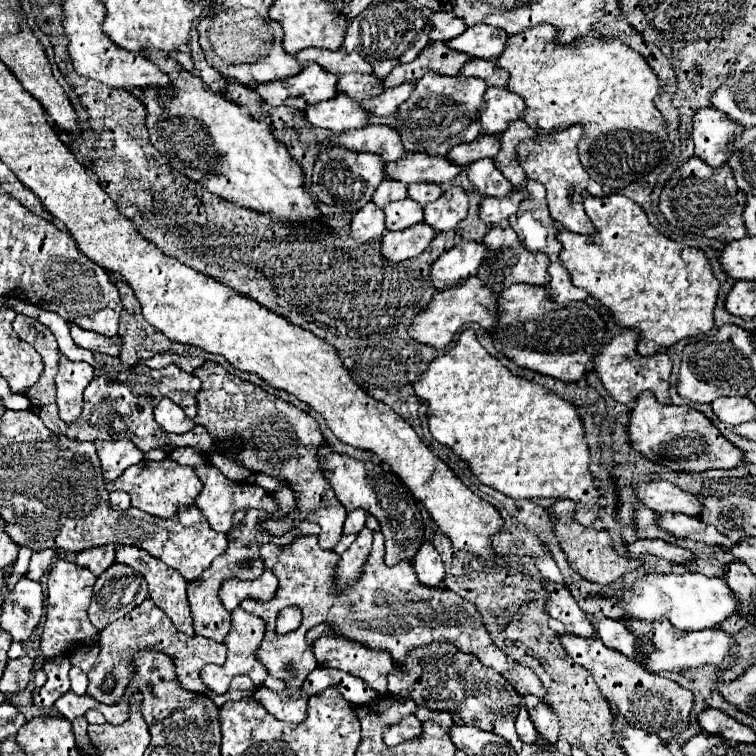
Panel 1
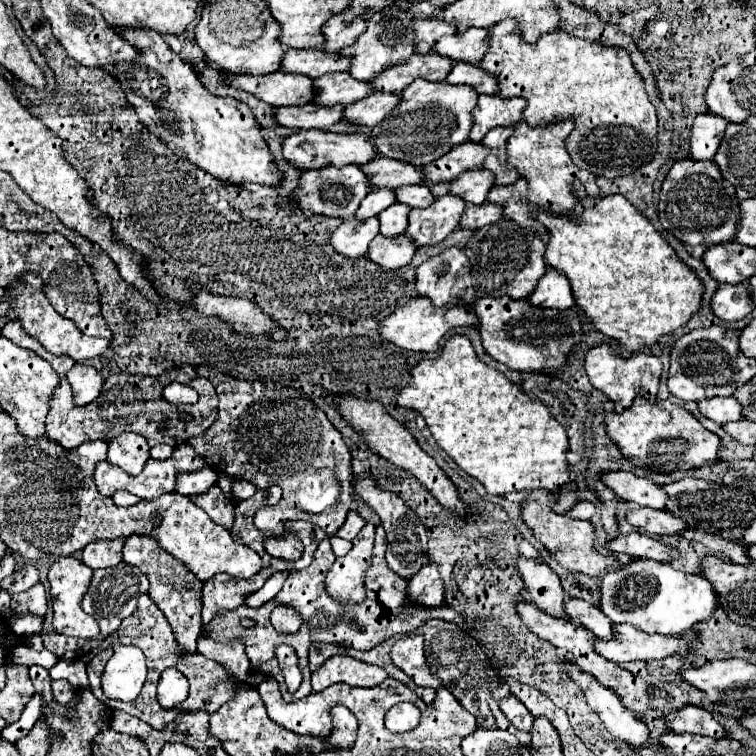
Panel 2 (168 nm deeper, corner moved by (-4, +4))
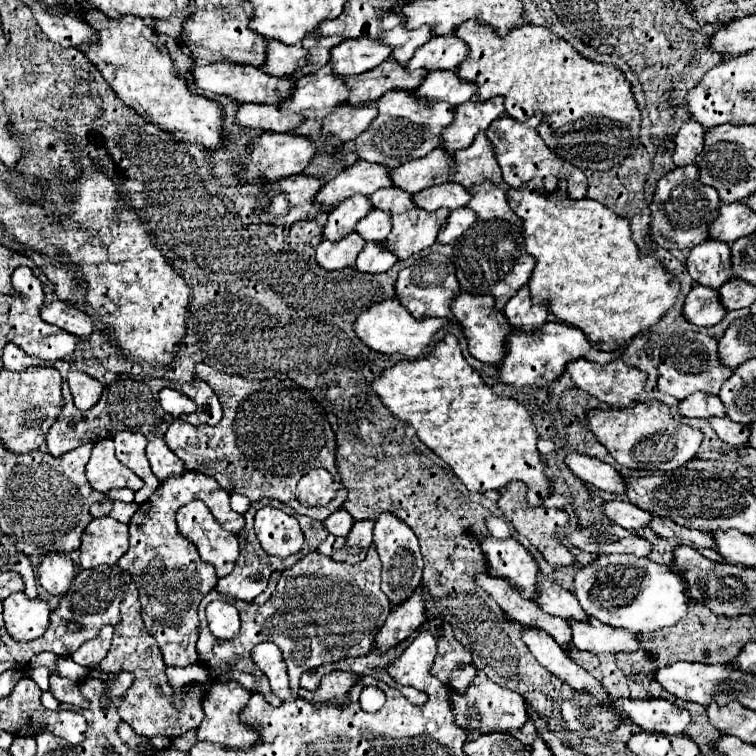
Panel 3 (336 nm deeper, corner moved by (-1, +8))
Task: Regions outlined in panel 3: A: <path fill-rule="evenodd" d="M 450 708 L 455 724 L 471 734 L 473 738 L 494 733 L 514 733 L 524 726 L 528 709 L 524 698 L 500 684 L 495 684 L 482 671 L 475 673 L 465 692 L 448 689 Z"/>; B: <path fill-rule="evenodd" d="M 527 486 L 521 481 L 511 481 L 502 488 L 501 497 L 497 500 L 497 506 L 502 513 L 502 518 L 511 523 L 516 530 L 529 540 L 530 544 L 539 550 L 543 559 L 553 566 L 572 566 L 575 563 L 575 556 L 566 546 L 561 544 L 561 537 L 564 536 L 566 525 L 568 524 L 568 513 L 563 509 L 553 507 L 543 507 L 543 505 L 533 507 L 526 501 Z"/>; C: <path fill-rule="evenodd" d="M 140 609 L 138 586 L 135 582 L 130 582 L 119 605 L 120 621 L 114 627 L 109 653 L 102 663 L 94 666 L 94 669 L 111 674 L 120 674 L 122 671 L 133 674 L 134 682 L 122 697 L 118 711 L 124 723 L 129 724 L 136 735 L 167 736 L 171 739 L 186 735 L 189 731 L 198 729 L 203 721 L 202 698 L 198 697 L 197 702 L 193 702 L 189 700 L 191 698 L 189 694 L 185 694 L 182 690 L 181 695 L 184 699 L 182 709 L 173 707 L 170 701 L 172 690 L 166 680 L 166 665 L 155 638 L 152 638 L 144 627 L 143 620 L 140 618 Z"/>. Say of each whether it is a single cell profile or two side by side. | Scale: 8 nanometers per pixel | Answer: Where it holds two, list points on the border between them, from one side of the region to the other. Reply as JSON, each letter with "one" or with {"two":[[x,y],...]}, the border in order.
{"A":"one","B":"one","C":"one"}

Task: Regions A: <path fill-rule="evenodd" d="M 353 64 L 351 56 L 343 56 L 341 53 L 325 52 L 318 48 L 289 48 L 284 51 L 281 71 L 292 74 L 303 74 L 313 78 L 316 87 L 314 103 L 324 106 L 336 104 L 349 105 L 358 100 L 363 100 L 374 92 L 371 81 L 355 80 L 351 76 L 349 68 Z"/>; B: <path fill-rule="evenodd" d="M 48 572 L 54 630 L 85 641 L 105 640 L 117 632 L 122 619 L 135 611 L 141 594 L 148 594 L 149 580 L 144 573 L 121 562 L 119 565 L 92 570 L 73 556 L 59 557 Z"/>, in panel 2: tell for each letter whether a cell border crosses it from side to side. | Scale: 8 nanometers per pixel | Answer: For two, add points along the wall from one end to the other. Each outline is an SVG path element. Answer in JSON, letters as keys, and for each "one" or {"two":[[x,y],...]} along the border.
{"A":{"two":[[348,71],[327,72],[313,79]]},"B":{"two":[[94,571],[89,586],[82,598],[81,607],[95,619],[99,627],[96,637]]}}

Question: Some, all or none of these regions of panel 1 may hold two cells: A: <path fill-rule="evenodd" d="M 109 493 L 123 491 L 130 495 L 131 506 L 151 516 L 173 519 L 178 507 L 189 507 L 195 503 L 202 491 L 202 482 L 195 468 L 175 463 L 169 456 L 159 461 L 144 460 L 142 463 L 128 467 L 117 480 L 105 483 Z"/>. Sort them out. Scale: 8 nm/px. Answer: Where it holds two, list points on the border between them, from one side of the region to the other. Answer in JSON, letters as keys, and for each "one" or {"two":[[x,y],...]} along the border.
{"A":"one"}

